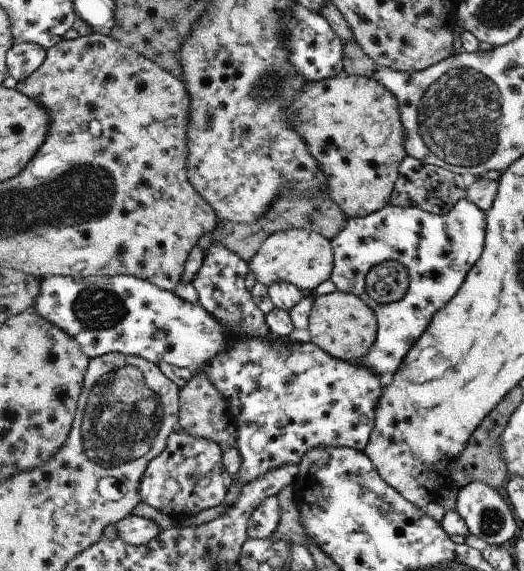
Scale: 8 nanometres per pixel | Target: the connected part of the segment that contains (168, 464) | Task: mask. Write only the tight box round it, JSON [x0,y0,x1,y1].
[140,431,234,522]

